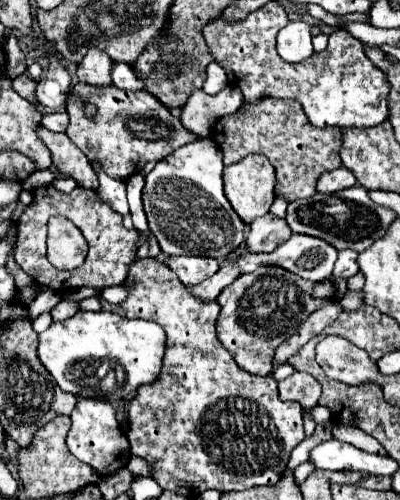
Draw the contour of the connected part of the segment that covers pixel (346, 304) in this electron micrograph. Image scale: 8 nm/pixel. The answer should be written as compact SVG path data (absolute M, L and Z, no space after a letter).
M349 292L349 294L345 294L341 300L339 300L339 304L343 306L343 308L357 308L359 304L363 304L363 294L361 292Z

